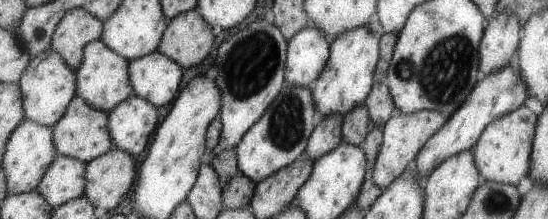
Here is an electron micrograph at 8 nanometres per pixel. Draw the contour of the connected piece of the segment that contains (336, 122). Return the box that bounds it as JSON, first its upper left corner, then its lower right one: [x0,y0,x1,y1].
[304,117,343,163]

